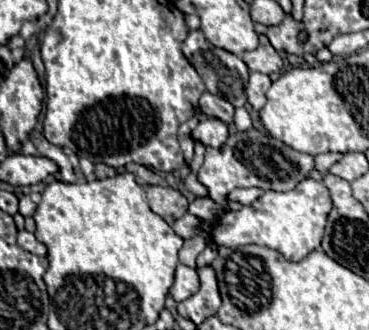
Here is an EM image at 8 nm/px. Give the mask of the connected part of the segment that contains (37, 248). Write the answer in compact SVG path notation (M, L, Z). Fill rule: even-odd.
M21 230L21 232L19 232L17 242L19 242L19 246L21 246L23 250L27 250L27 252L31 252L31 254L47 256L45 244L41 244L41 242L35 238L35 234L31 234L31 232L27 232L27 230Z

